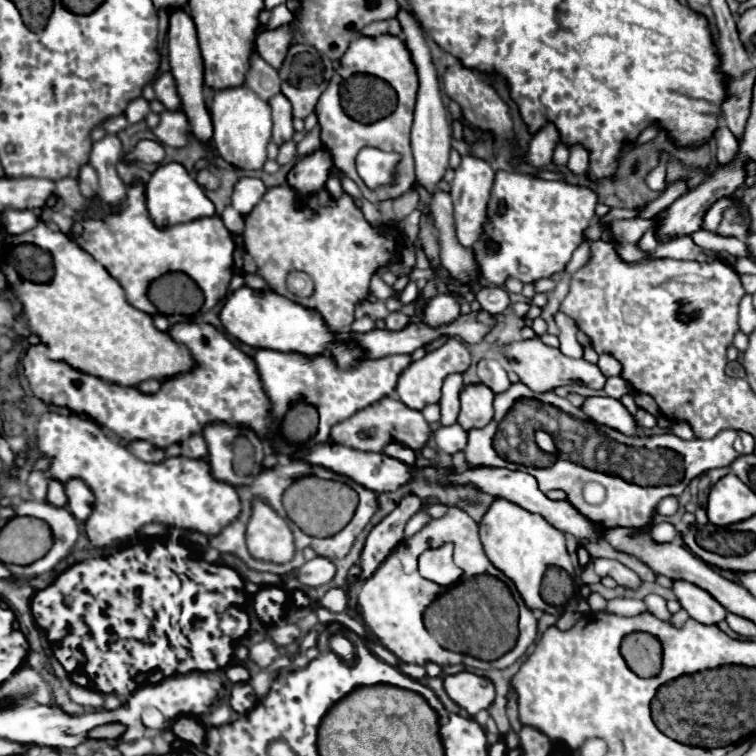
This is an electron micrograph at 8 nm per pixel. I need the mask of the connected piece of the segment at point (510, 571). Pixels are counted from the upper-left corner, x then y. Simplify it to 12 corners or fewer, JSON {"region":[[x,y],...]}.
{"region":[[499,497],[479,521],[489,561],[535,611],[547,567],[579,577],[565,537]]}

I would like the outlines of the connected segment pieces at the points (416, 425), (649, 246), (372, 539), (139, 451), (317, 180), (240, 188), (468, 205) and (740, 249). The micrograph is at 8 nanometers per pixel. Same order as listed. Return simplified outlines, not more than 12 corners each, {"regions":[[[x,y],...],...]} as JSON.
{"regions":[[[395,397],[357,411],[333,443],[381,453],[397,439],[417,451],[430,436],[421,411]],[[651,227],[637,242],[643,251],[652,251],[661,245]],[[421,499],[401,503],[365,541],[359,579],[369,579],[403,539],[405,523],[421,509]],[[131,441],[127,447],[145,463],[161,463],[163,449],[149,441]],[[327,149],[299,159],[287,175],[297,191],[323,187],[333,169]],[[241,177],[231,205],[249,215],[267,191],[257,177]],[[461,157],[451,183],[457,241],[471,247],[485,223],[495,171]],[[707,229],[695,231],[693,241],[713,253],[751,257],[737,237]]]}

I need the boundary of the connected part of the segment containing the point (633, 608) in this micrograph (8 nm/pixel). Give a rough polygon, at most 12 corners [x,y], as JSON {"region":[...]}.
{"region":[[614,598],[606,611],[635,617],[647,611],[639,599]]}

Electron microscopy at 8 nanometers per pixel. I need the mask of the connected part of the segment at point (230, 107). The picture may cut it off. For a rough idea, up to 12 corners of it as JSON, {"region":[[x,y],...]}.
{"region":[[247,85],[211,103],[213,143],[237,169],[261,169],[271,109]]}

